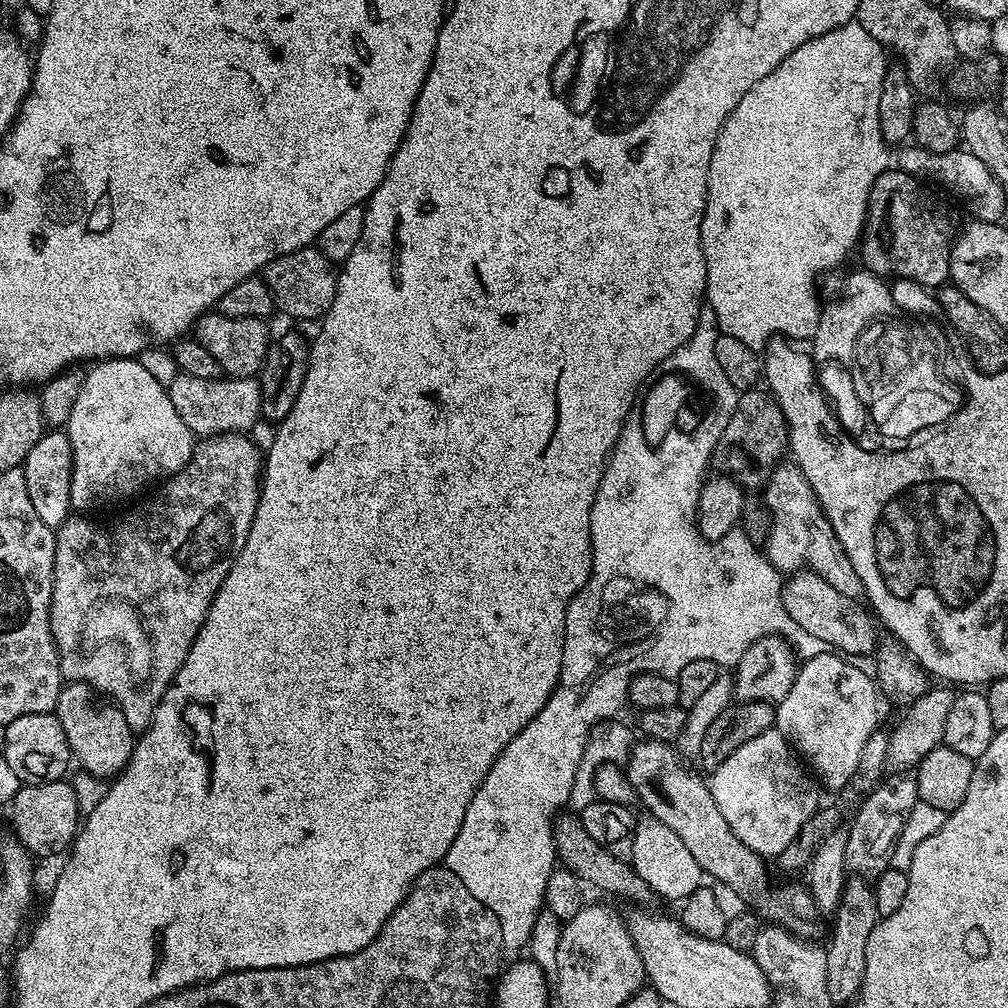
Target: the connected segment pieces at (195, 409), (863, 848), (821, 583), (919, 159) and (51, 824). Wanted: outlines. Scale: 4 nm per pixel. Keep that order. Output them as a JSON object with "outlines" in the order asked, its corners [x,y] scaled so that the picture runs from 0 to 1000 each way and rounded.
{"outlines":[[[[176,371],[173,379],[165,382],[169,399],[177,407],[181,419],[190,428],[191,434],[223,433],[226,429],[245,430],[259,416],[258,379],[249,373],[233,375],[192,375]]],[[[893,768],[885,772],[885,775],[883,774],[870,778],[864,786],[854,793],[857,795],[854,796],[853,803],[850,804],[849,811],[845,813],[845,818],[840,818],[839,821],[841,827],[839,831],[839,859],[846,870],[853,870],[860,875],[869,874],[879,862],[885,860],[885,844],[891,835],[891,827],[895,827],[895,819],[899,815],[903,804],[907,804],[910,794],[913,793],[911,780],[904,769]]],[[[803,565],[793,566],[778,575],[776,597],[780,601],[780,609],[784,609],[784,613],[788,613],[788,617],[792,617],[796,625],[800,625],[800,629],[808,629],[808,633],[815,633],[815,637],[819,637],[822,644],[841,653],[853,653],[849,651],[869,647],[870,620],[862,604],[856,598],[848,599],[845,595],[848,594],[842,588],[831,588],[818,573]]],[[[897,145],[892,148],[892,170],[901,175],[916,177],[918,180],[930,179],[937,187],[941,187],[954,201],[960,205],[961,215],[972,220],[988,220],[993,217],[996,210],[997,184],[988,178],[983,169],[971,159],[966,157],[959,149],[946,151],[924,151],[912,145]]],[[[66,773],[28,776],[21,780],[10,797],[11,824],[27,839],[33,850],[66,846],[81,816],[72,779]]]]}

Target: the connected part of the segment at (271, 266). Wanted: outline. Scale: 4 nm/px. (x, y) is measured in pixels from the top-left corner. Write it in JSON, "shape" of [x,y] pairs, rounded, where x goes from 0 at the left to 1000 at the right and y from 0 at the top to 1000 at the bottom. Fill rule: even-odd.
{"shape":[[[313,244],[280,252],[260,267],[260,276],[272,296],[274,306],[286,313],[291,313],[295,319],[317,317],[325,311],[331,300],[334,273],[334,263]]]}

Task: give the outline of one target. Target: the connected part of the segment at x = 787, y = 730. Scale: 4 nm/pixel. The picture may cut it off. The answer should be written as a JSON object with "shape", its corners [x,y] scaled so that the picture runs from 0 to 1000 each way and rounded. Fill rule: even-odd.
{"shape":[[[824,646],[797,656],[788,673],[788,681],[784,681],[784,688],[780,688],[780,692],[776,692],[773,698],[769,699],[769,721],[793,747],[805,769],[821,782],[842,781],[846,768],[851,764],[855,743],[859,741],[859,732],[863,732],[863,728],[870,725],[872,719],[869,718],[873,714],[873,694],[869,691],[870,676],[864,670],[861,672],[849,659],[852,658]]]}

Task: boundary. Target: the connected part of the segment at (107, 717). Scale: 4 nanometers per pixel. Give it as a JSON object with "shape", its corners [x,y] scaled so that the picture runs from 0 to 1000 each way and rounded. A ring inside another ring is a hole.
{"shape":[[[64,678],[58,688],[54,708],[62,724],[65,724],[65,736],[71,745],[72,755],[82,765],[96,772],[114,772],[129,756],[136,731],[129,716],[125,716],[125,708],[121,708],[119,702],[110,696],[94,698],[90,689],[92,690],[92,688],[85,679]]]}

